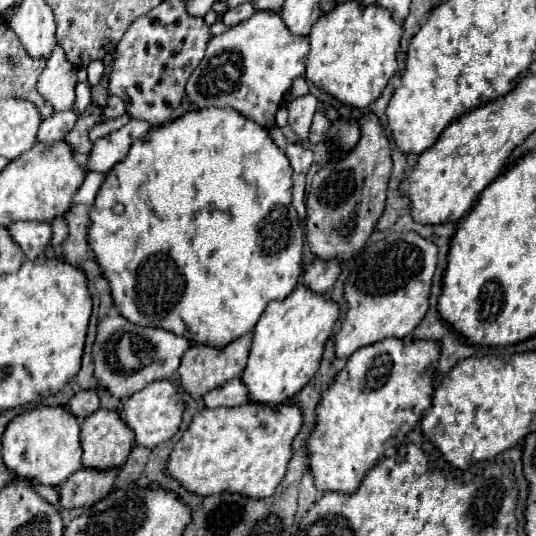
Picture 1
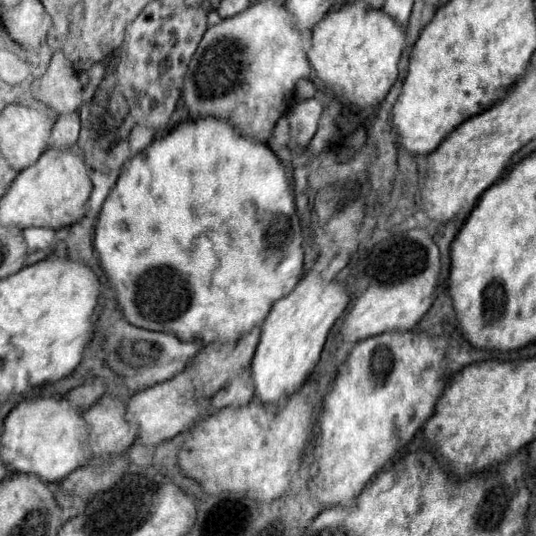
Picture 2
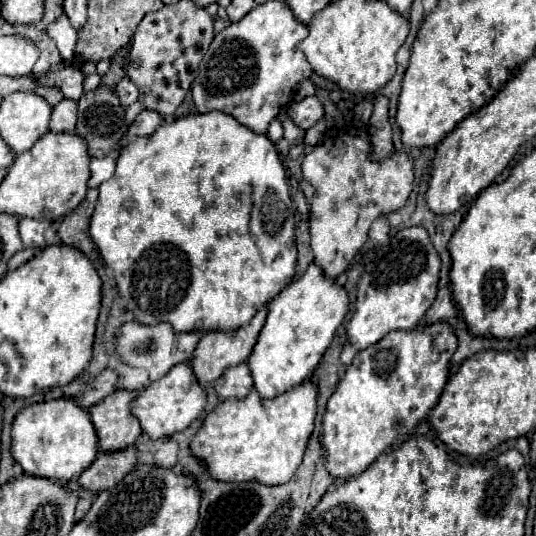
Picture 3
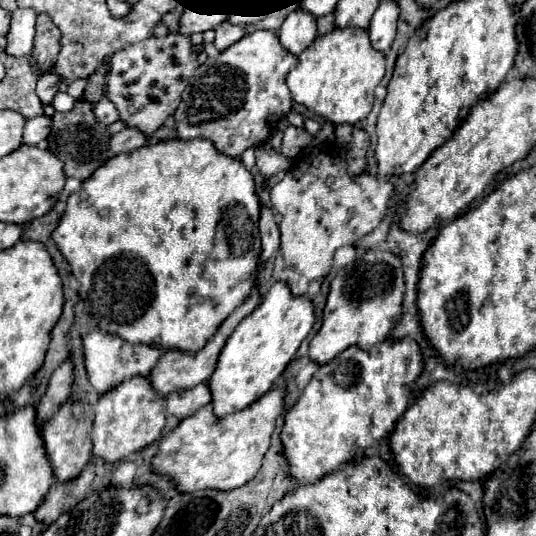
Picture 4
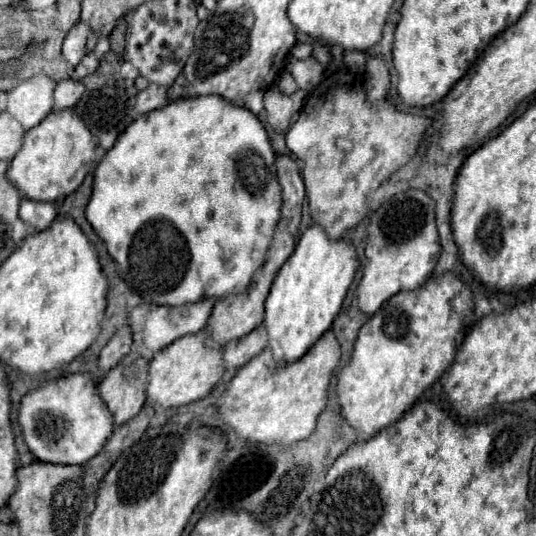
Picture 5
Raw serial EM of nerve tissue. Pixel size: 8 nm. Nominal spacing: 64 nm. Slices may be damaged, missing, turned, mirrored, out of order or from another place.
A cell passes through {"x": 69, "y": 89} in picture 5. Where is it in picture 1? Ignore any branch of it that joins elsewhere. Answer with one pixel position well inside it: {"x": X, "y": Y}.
{"x": 55, "y": 127}

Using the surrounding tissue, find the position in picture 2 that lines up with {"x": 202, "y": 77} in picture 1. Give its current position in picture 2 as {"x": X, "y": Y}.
{"x": 195, "y": 74}

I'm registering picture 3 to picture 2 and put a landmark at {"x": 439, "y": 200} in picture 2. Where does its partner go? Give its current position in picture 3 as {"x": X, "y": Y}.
{"x": 436, "y": 198}

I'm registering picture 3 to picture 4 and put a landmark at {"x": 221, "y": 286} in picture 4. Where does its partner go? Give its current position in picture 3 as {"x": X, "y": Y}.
{"x": 257, "y": 256}

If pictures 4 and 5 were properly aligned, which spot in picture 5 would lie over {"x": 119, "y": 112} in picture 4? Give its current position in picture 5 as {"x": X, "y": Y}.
{"x": 135, "y": 74}

